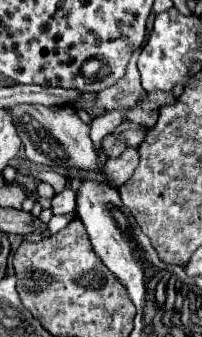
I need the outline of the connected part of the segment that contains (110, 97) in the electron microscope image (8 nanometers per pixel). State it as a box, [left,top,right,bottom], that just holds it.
[96,47,146,113]

